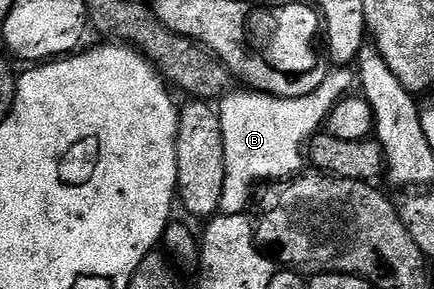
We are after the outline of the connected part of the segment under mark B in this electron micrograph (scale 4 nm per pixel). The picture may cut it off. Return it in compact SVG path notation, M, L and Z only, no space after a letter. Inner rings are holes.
M339 66L328 71L325 82L321 82L321 86L317 86L317 90L313 90L313 94L305 98L277 98L254 90L228 91L217 104L222 140L225 142L225 186L222 188L221 202L224 213L235 213L239 208L245 207L243 205L249 198L249 189L253 184L288 179L300 173L302 164L305 164L305 145L324 127L336 104L346 97L352 91L350 88L354 89L356 84L356 73L350 67Z

